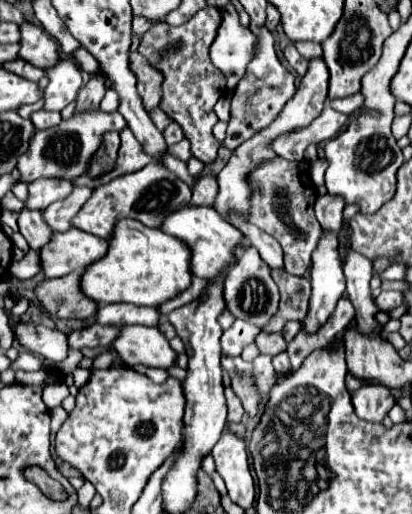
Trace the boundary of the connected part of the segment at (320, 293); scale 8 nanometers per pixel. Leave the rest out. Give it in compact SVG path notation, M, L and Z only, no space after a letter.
M321 231L319 243L311 255L311 309L303 321L307 331L315 331L341 299L345 291L345 277L341 275L341 257L339 257L339 239L335 231Z

